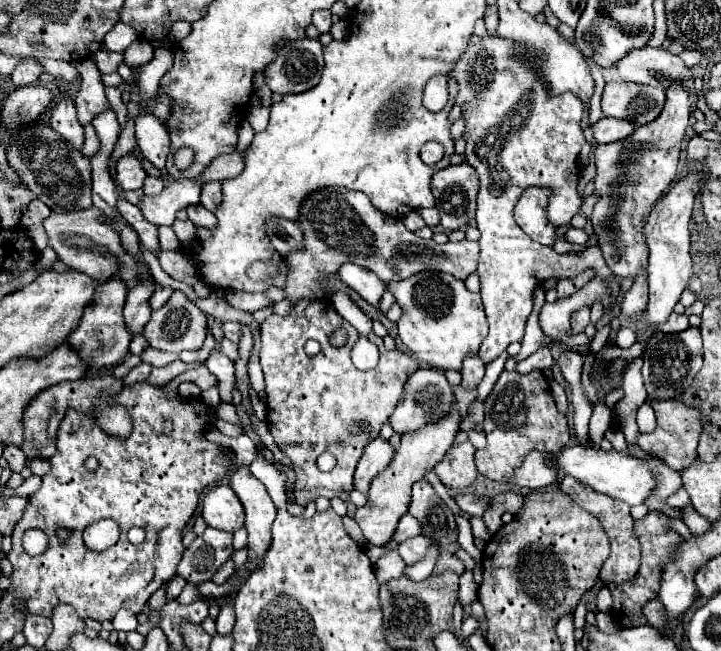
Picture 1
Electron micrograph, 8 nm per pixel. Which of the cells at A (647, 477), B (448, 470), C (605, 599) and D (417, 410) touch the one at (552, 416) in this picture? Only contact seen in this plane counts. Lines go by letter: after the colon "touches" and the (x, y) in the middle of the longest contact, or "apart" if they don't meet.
A: touches (559, 452)
B: touches (475, 462)
C: apart
D: apart

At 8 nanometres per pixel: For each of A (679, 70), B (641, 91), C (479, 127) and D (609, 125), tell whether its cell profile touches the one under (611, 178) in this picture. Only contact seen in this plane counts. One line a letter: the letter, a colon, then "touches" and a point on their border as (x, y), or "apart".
A: touches (681, 87)
B: touches (659, 114)
C: touches (606, 263)
D: touches (620, 139)

